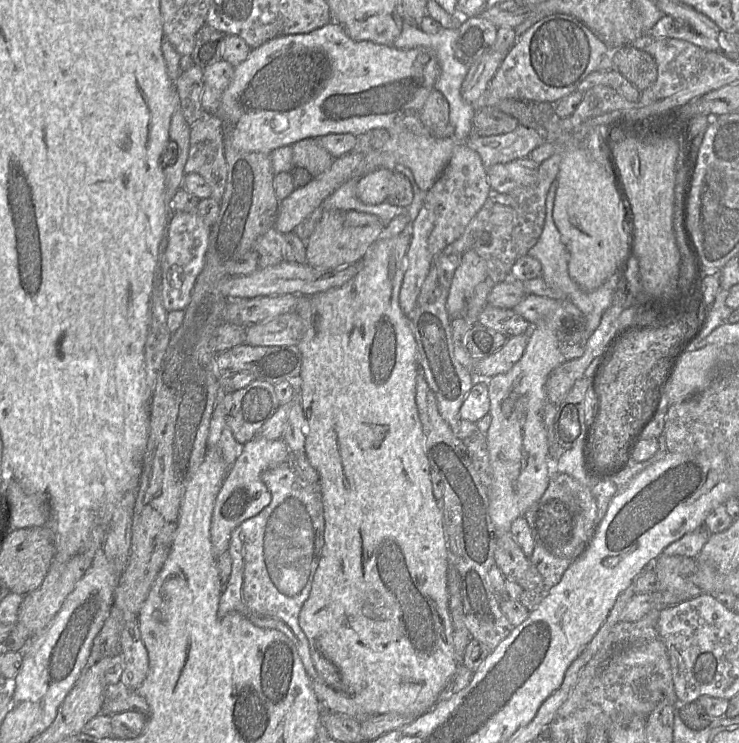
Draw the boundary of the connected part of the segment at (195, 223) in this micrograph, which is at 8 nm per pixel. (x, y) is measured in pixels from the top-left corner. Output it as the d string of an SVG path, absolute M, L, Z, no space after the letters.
M196 211L173 212L167 227L168 244L160 262L160 296L167 312L185 310L197 277L205 265L211 226Z

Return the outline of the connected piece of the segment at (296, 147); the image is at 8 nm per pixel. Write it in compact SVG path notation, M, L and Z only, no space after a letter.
M305 138L292 145L294 166L306 168L312 178L323 174L334 157L322 147L316 138Z

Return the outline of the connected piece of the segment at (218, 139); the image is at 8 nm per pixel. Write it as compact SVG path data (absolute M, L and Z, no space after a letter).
M203 115L190 129L185 175L201 175L211 188L211 198L221 201L227 182L224 124L217 115Z

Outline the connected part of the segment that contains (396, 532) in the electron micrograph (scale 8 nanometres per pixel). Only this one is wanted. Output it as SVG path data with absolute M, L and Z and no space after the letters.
M409 232L377 240L362 257L362 269L348 282L324 292L301 296L296 313L302 318L304 334L296 346L302 356L299 378L300 398L306 420L305 454L319 474L325 520L320 559L309 597L300 611L299 625L308 639L319 680L337 692L344 692L365 716L398 713L415 719L432 709L441 694L449 688L456 674L457 664L454 657L454 630L449 611L448 550L443 514L433 495L431 467L424 452L424 435L416 404L416 377L419 372L417 343L411 322L399 304L410 241Z

